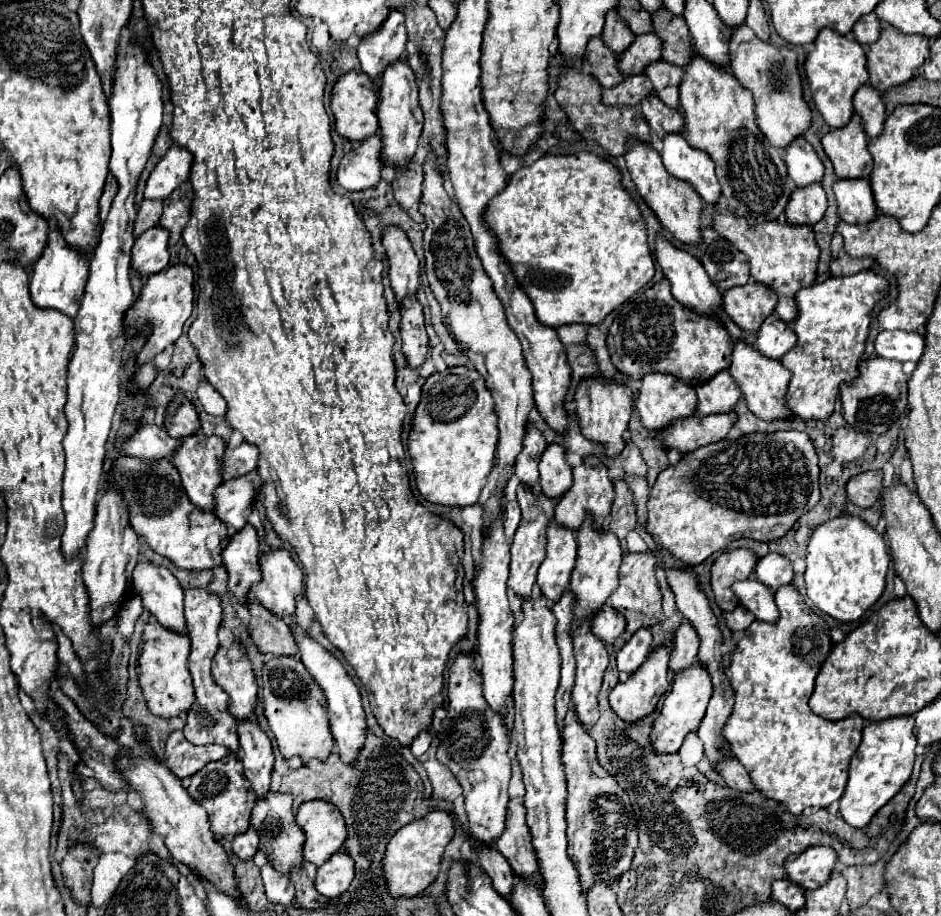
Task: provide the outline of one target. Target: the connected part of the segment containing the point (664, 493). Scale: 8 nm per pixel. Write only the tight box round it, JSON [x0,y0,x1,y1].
[646,430,818,566]

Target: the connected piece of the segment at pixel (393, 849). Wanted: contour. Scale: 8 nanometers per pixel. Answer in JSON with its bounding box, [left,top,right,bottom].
[382,812,454,898]

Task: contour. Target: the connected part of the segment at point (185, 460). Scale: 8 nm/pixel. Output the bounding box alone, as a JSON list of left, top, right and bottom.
[170,432,226,510]

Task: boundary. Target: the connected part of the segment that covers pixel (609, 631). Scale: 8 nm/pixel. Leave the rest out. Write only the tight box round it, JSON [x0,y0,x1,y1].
[592,606,624,644]

